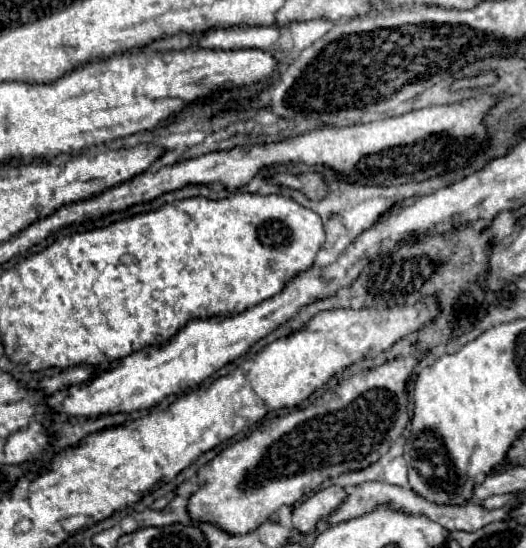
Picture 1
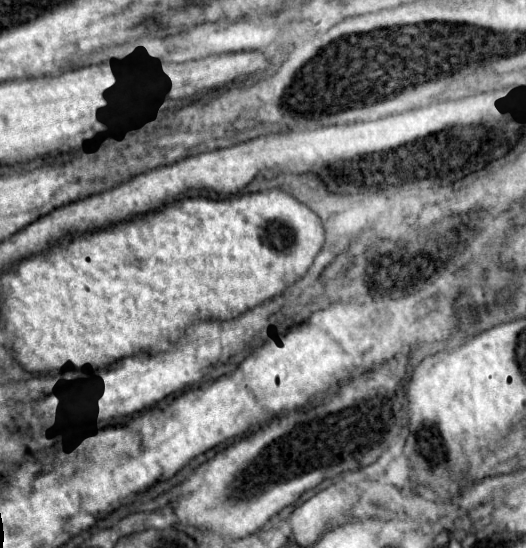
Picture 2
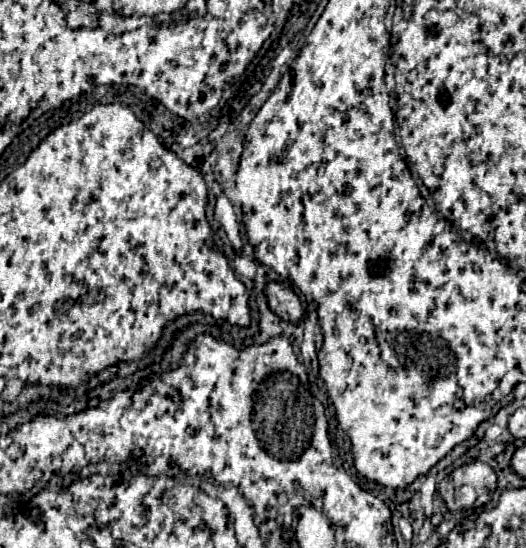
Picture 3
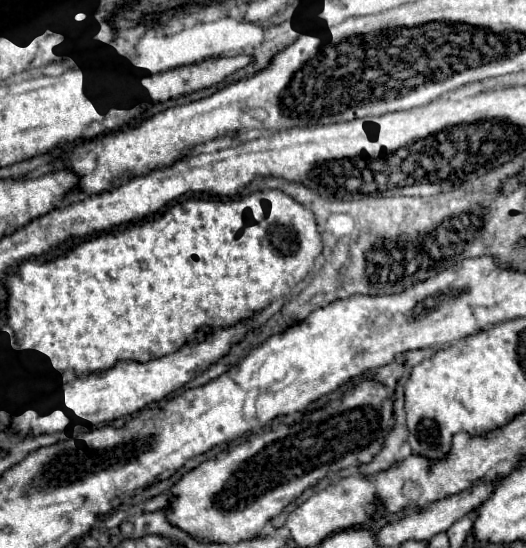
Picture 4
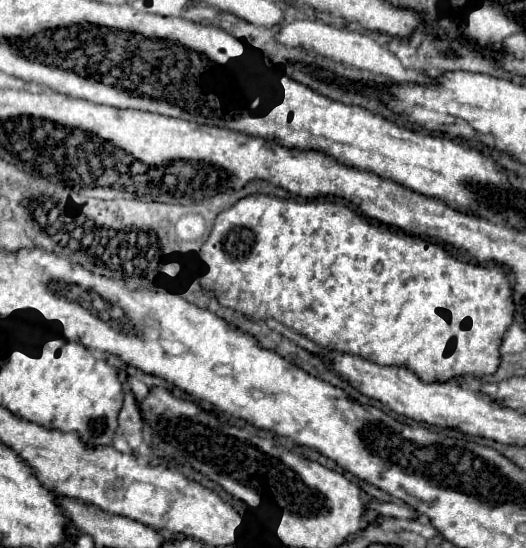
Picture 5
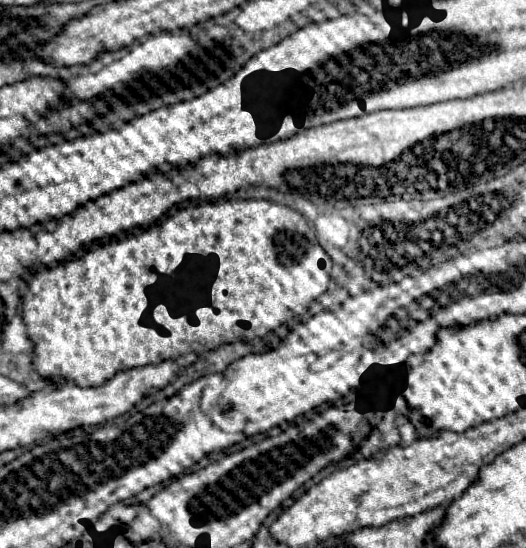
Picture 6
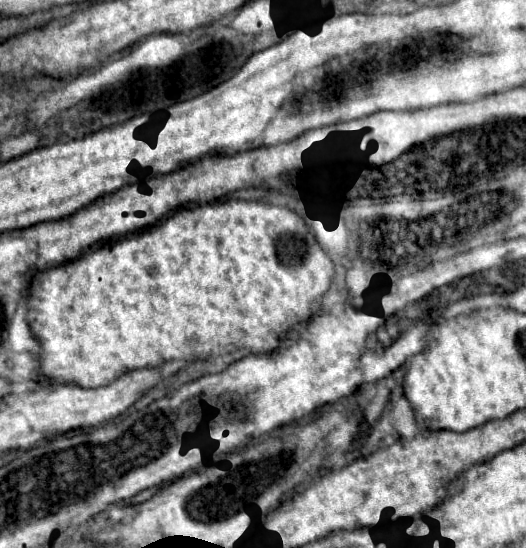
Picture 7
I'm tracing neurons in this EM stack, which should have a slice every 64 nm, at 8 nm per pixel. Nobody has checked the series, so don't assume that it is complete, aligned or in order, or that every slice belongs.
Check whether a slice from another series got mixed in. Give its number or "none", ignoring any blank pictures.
3

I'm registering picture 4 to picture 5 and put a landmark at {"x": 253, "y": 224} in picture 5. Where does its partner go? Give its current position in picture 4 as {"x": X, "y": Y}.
{"x": 272, "y": 224}

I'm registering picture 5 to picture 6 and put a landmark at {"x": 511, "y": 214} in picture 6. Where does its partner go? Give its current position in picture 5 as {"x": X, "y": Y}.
{"x": 14, "y": 214}

